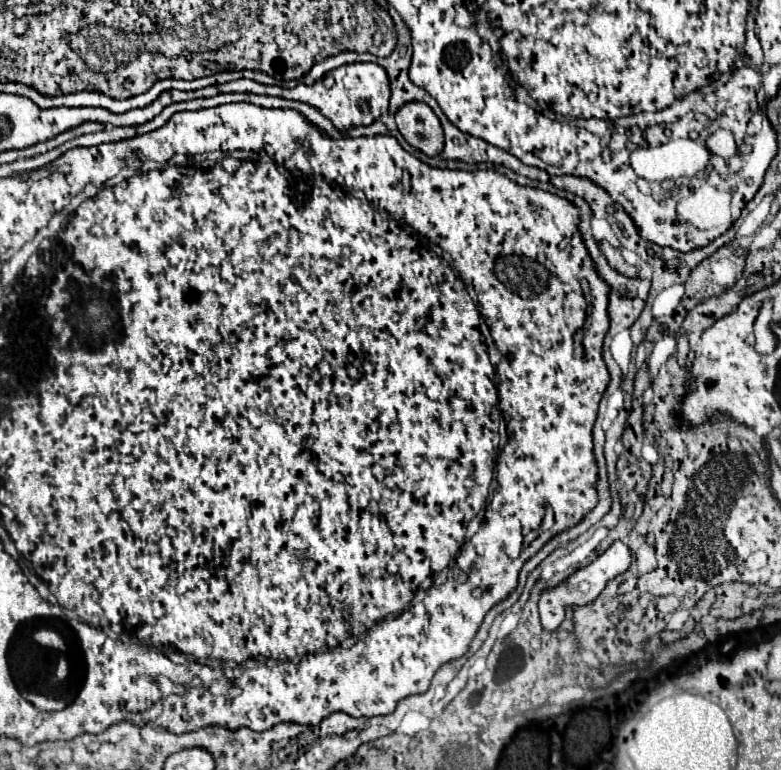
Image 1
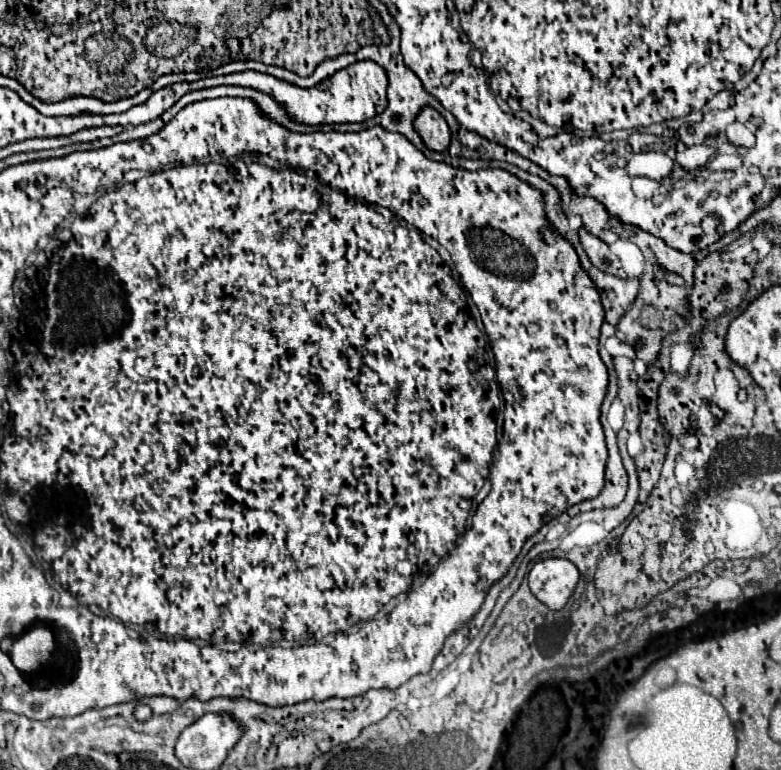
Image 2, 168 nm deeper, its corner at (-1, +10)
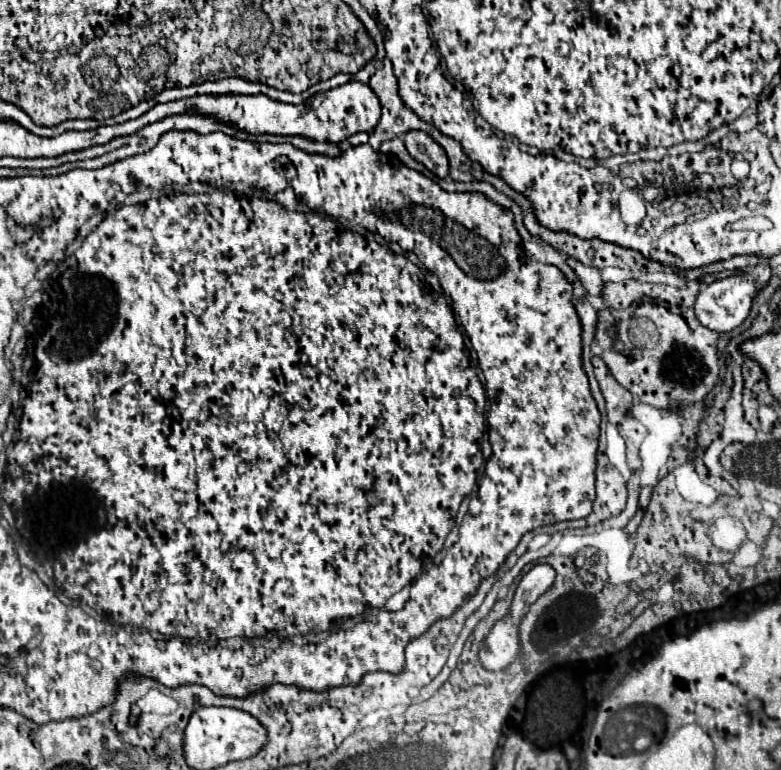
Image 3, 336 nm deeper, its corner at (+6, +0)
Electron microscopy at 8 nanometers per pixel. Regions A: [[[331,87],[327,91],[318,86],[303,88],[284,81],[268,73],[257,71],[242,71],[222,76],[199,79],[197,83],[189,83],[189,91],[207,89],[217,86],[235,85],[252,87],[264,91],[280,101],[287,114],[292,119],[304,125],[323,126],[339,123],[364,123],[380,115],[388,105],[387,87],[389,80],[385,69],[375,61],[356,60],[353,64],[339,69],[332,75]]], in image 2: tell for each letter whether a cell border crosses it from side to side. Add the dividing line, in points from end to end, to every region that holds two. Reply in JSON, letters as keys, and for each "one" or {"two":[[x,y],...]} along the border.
{"A":"one"}

